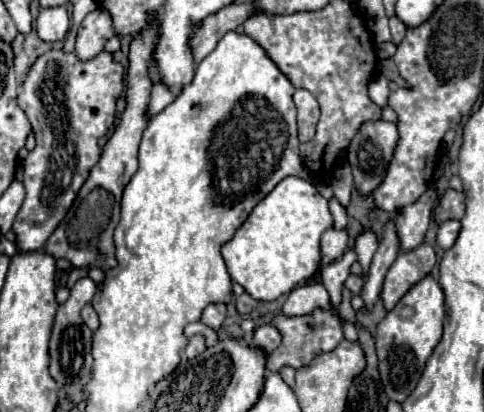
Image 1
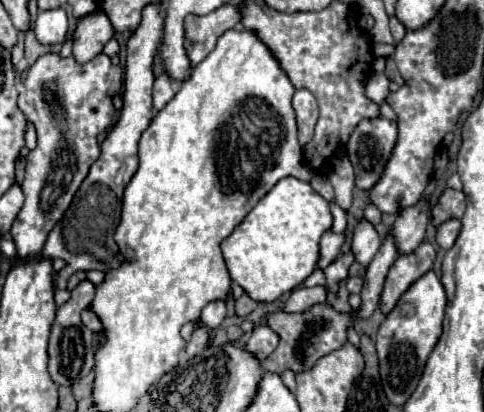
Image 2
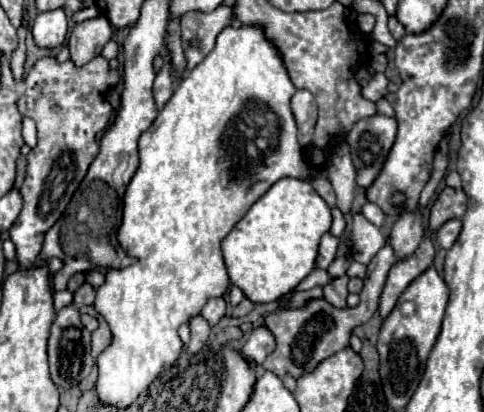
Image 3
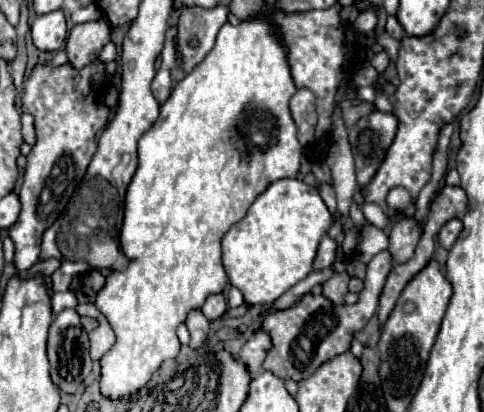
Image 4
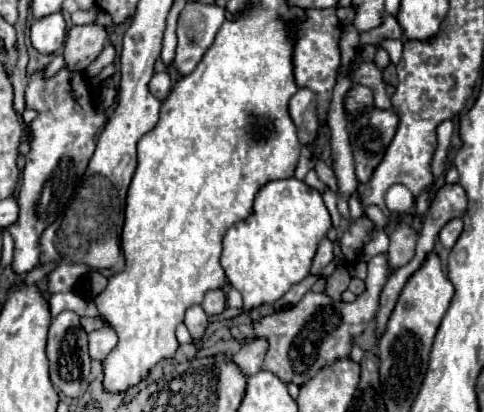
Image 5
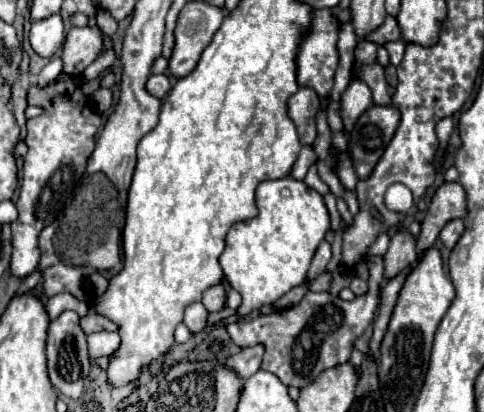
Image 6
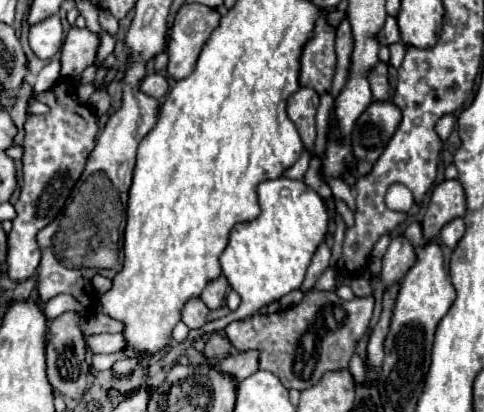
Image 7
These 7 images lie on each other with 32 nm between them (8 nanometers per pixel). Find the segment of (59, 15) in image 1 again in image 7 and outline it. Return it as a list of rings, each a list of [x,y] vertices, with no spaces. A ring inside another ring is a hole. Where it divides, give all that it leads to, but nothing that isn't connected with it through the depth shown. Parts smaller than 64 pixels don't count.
[[[50,16],[30,28],[30,48],[42,60],[50,60],[62,48],[62,24],[58,16]]]

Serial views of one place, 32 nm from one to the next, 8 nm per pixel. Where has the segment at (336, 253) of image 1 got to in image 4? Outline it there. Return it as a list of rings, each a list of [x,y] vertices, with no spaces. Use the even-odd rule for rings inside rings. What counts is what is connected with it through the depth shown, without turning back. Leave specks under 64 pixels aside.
[[[324,236],[318,246],[318,254],[314,258],[314,272],[330,266],[334,260],[336,260],[336,242],[330,236]]]

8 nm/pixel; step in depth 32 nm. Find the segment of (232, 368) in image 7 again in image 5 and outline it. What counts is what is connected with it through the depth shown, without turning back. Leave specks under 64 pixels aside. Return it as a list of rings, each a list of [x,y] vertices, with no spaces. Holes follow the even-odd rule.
[[[254,340],[252,344],[244,344],[240,348],[240,352],[234,354],[230,360],[242,370],[244,376],[252,376],[252,374],[260,372],[266,348],[268,348],[268,344],[264,344],[264,340]]]

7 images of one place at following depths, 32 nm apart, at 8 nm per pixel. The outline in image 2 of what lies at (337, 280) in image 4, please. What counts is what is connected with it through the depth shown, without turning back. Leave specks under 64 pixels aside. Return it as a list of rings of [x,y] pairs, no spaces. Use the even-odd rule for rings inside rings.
[[[346,280],[338,282],[338,292],[330,292],[328,290],[328,302],[338,310],[338,312],[350,312],[352,308],[348,306],[348,290],[346,290]]]

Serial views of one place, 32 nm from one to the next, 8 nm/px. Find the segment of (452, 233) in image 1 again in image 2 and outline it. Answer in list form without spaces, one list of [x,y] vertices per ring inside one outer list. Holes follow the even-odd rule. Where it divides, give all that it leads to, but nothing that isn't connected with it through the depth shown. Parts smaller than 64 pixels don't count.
[[[446,220],[444,224],[438,226],[436,242],[438,242],[444,250],[452,248],[452,244],[456,242],[456,238],[458,238],[458,234],[460,234],[460,228],[462,228],[460,220]]]

